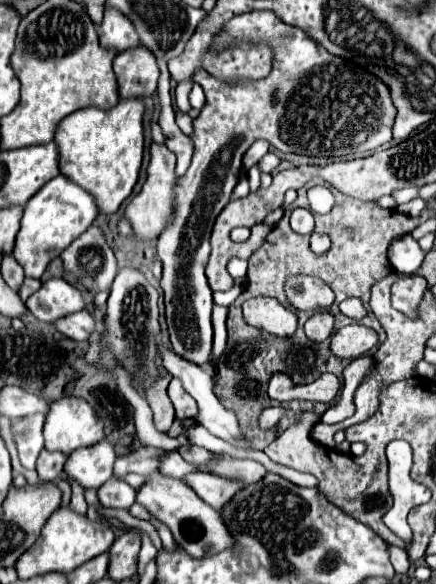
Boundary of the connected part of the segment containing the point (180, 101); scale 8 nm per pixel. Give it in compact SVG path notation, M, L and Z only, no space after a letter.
M187 79L187 81L181 81L181 83L177 83L177 87L175 87L175 103L177 103L177 107L183 111L183 113L187 113L189 109L191 109L191 105L189 105L189 101L187 101L187 95L189 95L189 91L191 91L191 79Z

